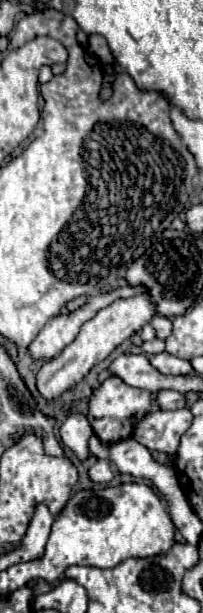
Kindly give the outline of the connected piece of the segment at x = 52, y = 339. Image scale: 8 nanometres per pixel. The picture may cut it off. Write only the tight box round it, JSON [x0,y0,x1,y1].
[28,285,146,359]

